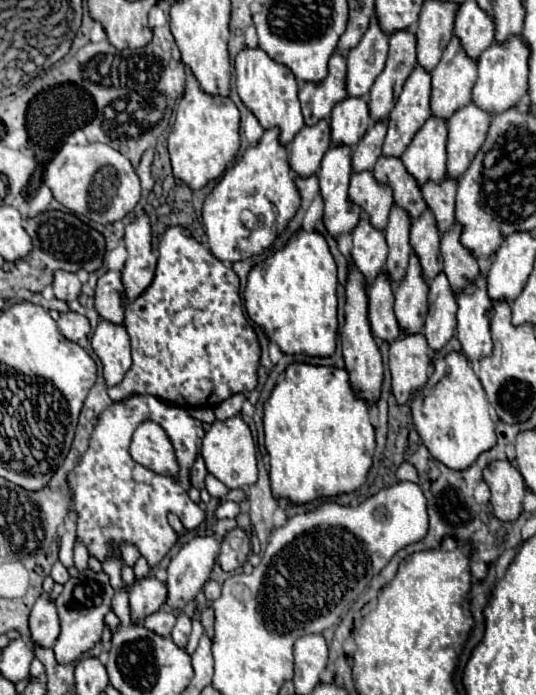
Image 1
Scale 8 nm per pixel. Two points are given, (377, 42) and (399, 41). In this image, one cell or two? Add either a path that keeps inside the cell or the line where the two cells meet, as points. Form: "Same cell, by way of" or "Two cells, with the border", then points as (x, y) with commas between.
Two cells, with the border (368, 100), (370, 90), (376, 78), (382, 73), (386, 65), (389, 52), (389, 35)

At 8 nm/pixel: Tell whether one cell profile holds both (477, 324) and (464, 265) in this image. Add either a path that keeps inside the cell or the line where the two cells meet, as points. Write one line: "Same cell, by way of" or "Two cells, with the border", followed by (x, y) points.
Two cells, with the border (457, 293), (463, 291), (472, 293), (474, 287), (473, 285), (471, 285), (471, 283), (477, 278), (479, 271), (483, 270)

